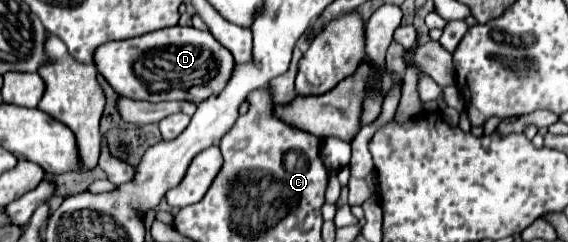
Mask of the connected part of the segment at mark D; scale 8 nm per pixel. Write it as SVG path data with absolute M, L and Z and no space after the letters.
M179 24L147 32L143 36L107 42L97 48L95 64L97 72L105 76L119 96L147 102L187 100L199 104L219 94L235 70L231 52L209 32Z

